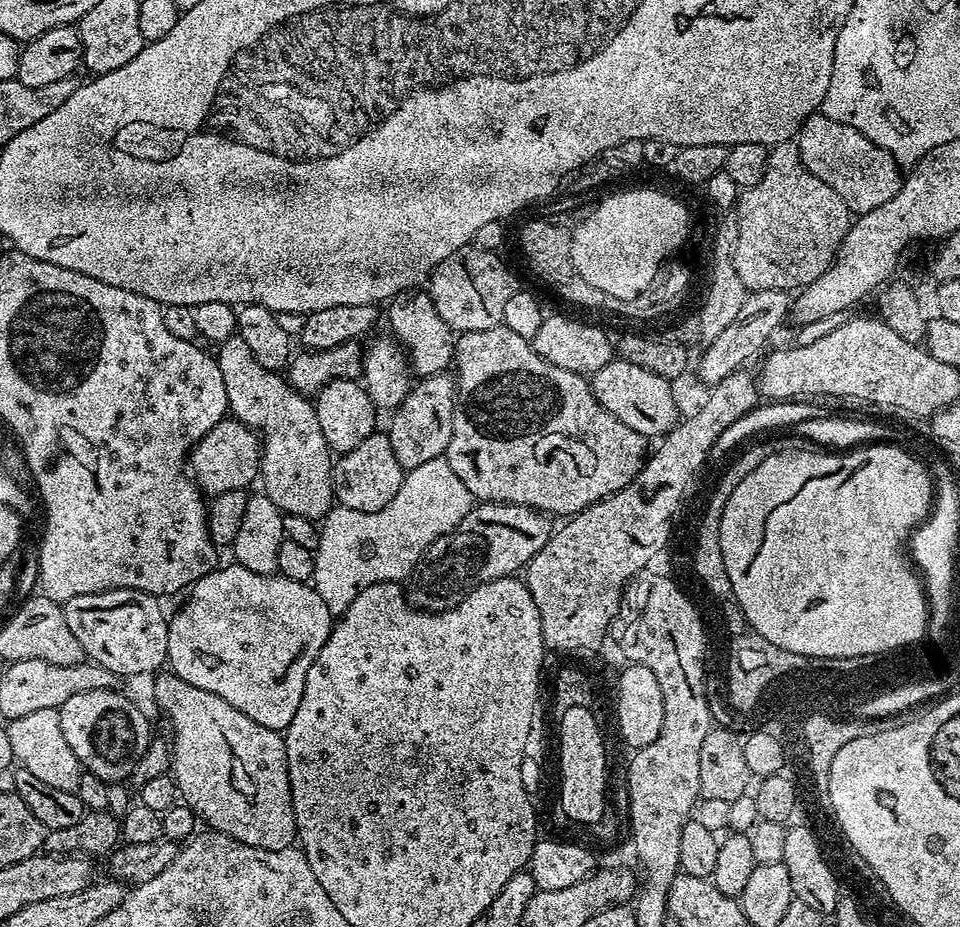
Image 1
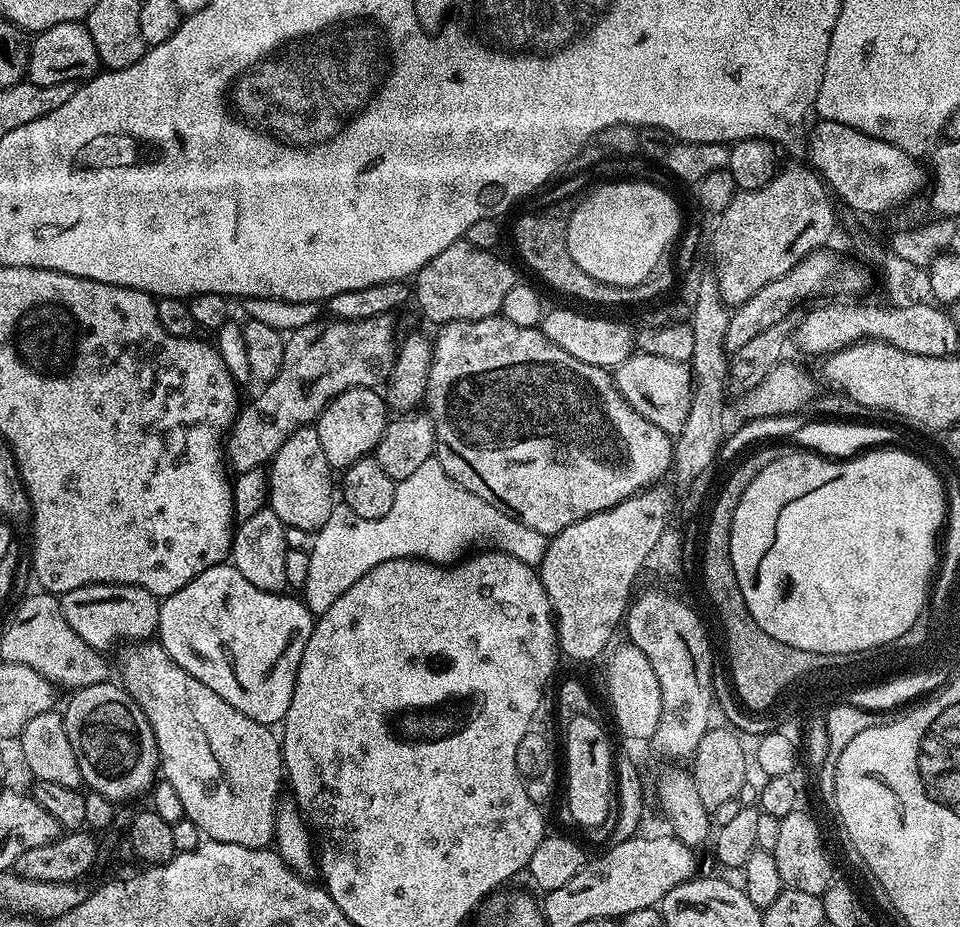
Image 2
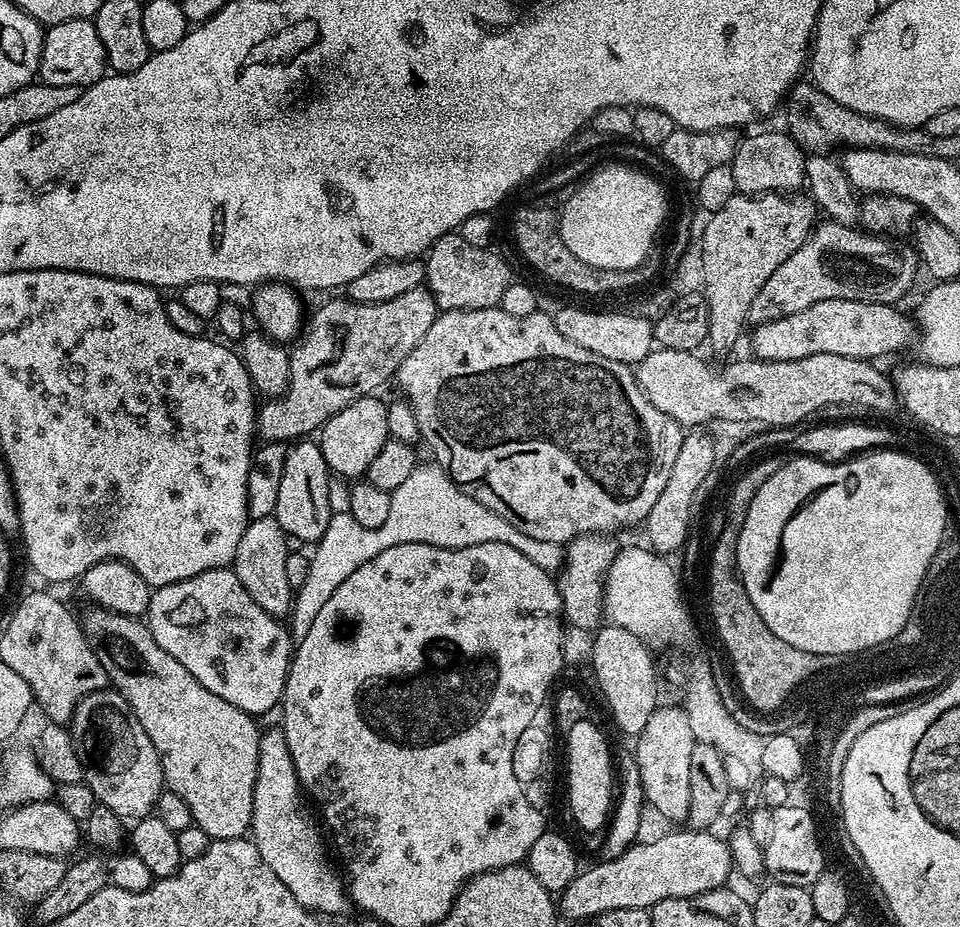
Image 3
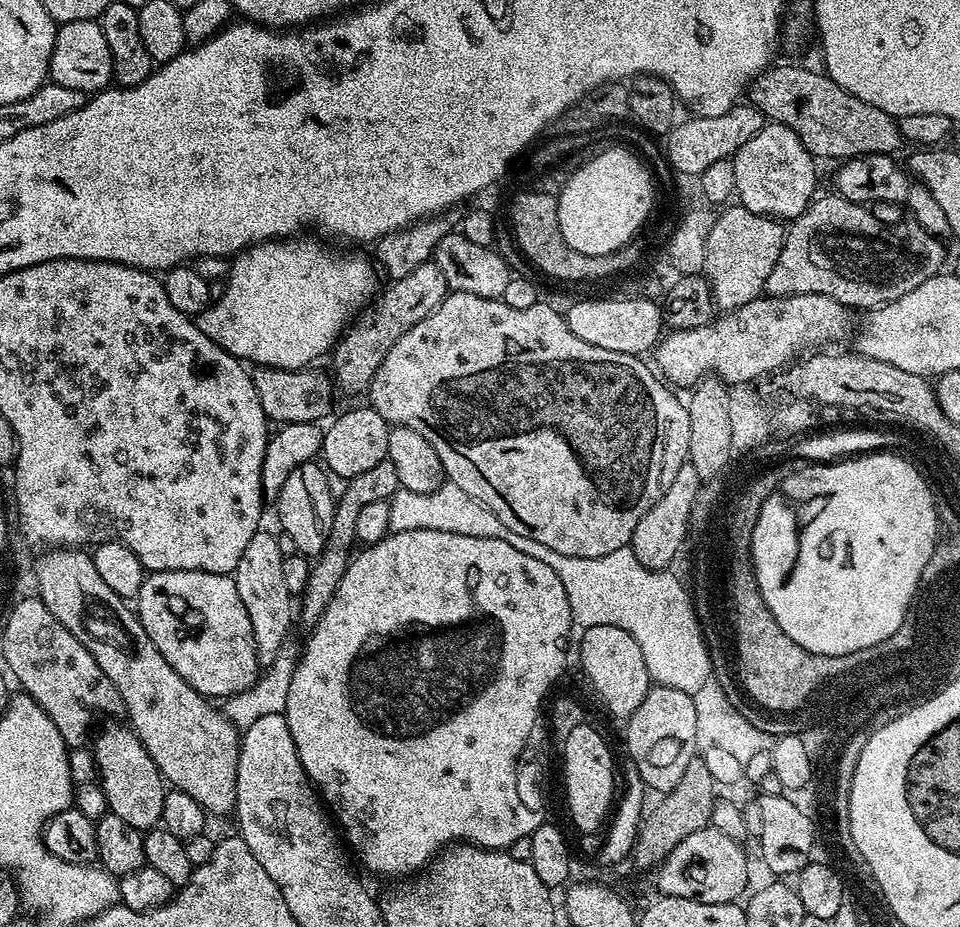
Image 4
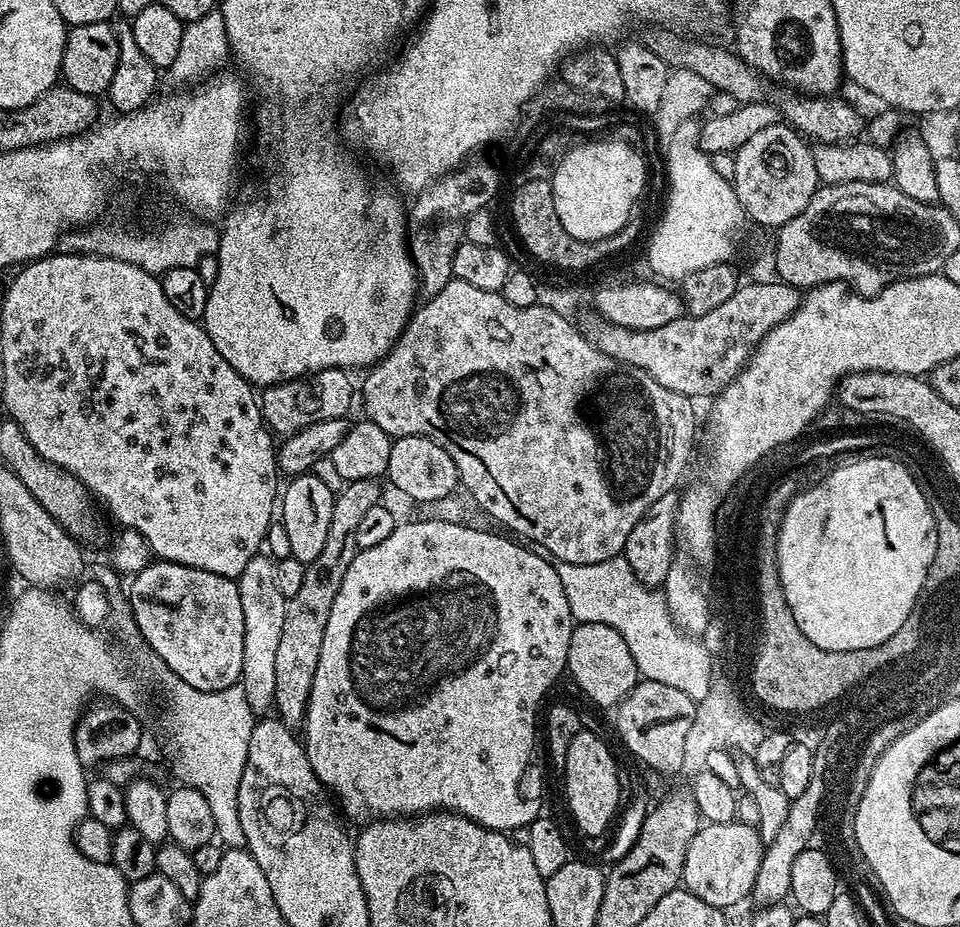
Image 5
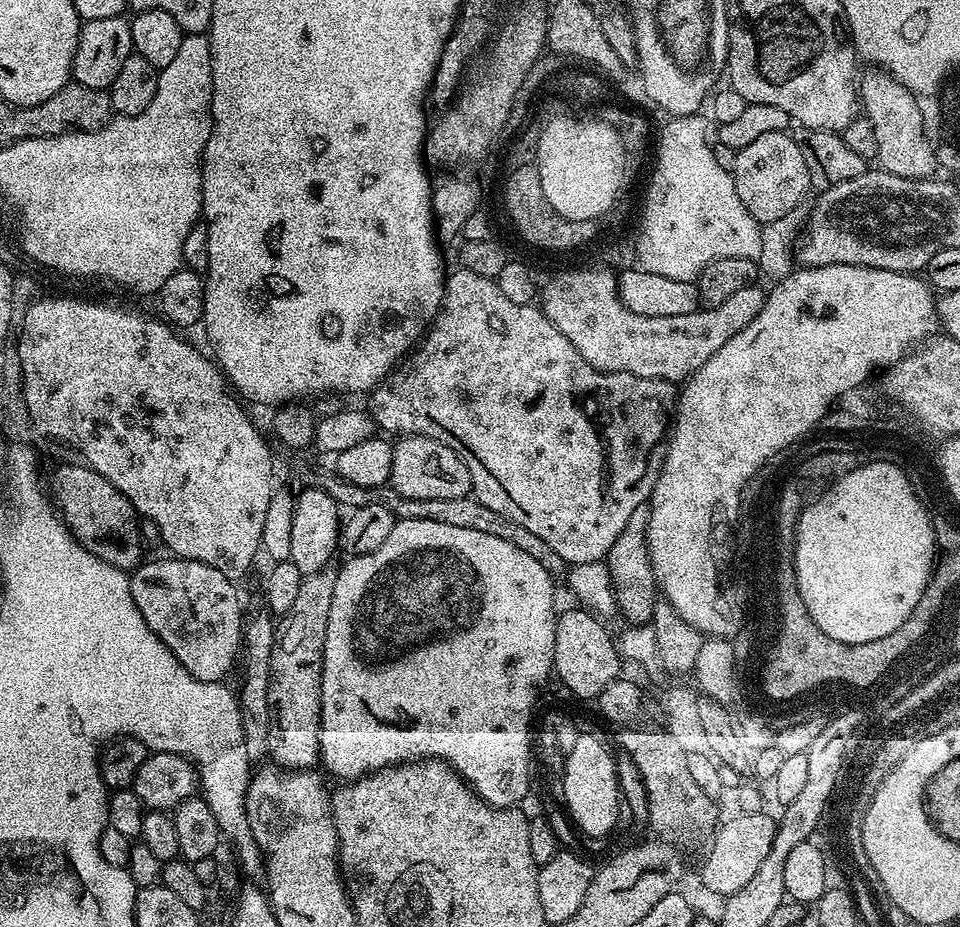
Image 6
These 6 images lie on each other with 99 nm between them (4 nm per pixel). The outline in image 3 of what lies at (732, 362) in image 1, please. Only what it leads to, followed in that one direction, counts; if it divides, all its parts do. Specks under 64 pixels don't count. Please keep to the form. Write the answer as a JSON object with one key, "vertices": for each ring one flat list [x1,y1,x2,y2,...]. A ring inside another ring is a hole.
{"vertices":[[829,218,817,223,806,238,806,242,802,242,802,246,798,246,798,250,794,250,794,254,790,254,790,258,786,258,786,262,782,262,782,266,778,266,778,270,774,270,770,278,766,278,766,286,762,286,754,302,750,302,747,323,755,326,778,318,786,318,790,314,798,314,814,306,814,302,830,298,895,305,900,302,896,300,902,299,907,294,908,287,916,276,915,268,918,268,918,260,911,247,899,248,891,242,896,243,883,235,861,230,856,226,842,225]]}

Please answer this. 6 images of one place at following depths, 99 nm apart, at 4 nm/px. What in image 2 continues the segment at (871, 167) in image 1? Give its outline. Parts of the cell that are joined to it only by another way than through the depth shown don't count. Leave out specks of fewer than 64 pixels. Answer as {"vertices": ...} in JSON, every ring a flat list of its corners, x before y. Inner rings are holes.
{"vertices":[[817,119,815,123,808,133,807,159,825,185,854,211,884,212,895,204,906,203,923,184,925,187,924,168,917,157,842,122]]}

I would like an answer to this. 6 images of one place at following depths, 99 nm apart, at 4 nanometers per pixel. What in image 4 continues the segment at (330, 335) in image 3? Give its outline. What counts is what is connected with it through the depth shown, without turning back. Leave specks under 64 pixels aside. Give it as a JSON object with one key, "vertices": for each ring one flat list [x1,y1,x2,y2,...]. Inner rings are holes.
{"vertices":[[434,262,418,266,418,270,410,270,406,278,393,280,387,285,389,288,375,297,374,305,368,306,359,313,345,328,343,336,336,341,331,353,334,384,344,392,363,393,374,378,378,366,382,366,382,358,390,354,390,346,410,330,410,326,418,326,422,318,426,318,450,291,446,278,442,278,442,270]]}

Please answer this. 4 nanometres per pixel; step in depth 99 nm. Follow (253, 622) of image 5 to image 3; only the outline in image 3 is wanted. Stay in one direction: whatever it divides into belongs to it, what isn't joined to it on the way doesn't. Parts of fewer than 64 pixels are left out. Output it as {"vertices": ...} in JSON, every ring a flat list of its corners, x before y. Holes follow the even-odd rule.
{"vertices":[[275,516,249,520,242,534,242,542,238,542,238,554,234,561,236,577,246,586,246,594,266,610,266,614,284,618,291,613,294,590,290,582,286,582,286,538,282,526,278,526]]}

